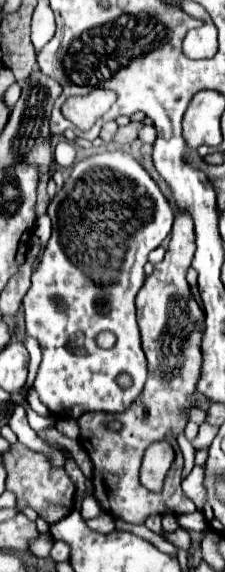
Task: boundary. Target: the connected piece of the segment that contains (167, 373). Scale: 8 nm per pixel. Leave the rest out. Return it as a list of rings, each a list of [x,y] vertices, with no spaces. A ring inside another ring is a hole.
[[[176,215],[170,233],[170,245],[164,259],[154,265],[154,273],[146,277],[142,289],[136,295],[138,327],[142,335],[142,349],[148,359],[148,381],[142,395],[124,413],[84,413],[78,419],[80,443],[88,451],[94,463],[94,497],[100,501],[104,511],[128,521],[144,523],[152,513],[160,515],[184,515],[194,513],[194,503],[184,495],[180,487],[182,473],[182,453],[176,443],[176,433],[184,429],[186,415],[184,409],[194,405],[196,381],[200,377],[202,353],[200,341],[204,333],[204,313],[198,307],[190,285],[186,281],[186,271],[194,257],[194,225],[188,215]],[[108,423],[122,423],[120,431],[108,429]],[[166,439],[176,449],[176,467],[170,467],[164,487],[160,493],[152,493],[142,487],[138,479],[142,455],[152,441]]]

